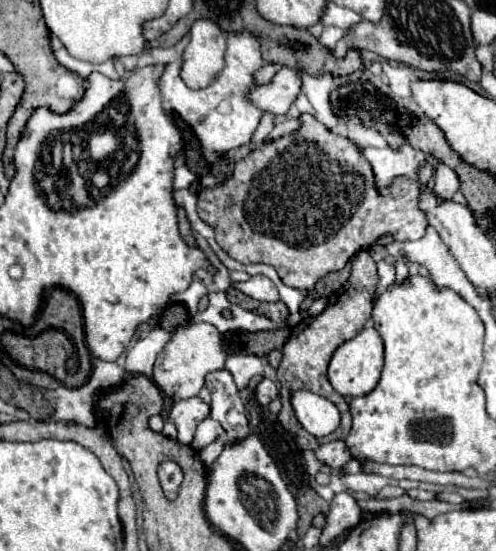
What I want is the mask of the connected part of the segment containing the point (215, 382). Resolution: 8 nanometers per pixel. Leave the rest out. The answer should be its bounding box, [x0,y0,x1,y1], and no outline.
[200,370,250,466]

